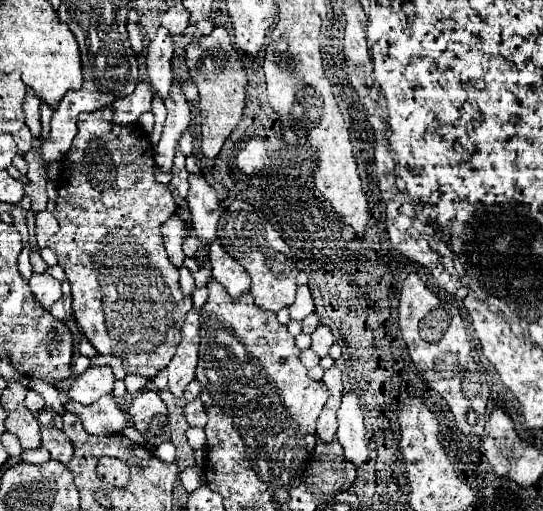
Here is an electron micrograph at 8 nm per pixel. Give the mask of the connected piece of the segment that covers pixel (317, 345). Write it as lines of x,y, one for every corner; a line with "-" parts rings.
318,325
318,329
312,333
312,349
318,357
326,357
328,349
332,347
334,337
326,325

